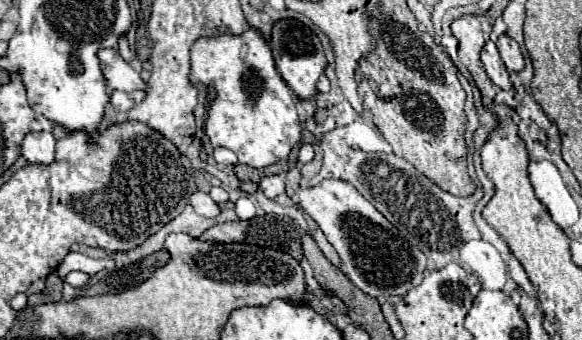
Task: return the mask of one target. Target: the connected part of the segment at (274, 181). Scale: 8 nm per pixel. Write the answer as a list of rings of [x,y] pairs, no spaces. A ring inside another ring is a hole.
[[[284,175],[264,177],[264,179],[260,181],[260,191],[262,191],[268,199],[274,199],[276,195],[284,193]]]

